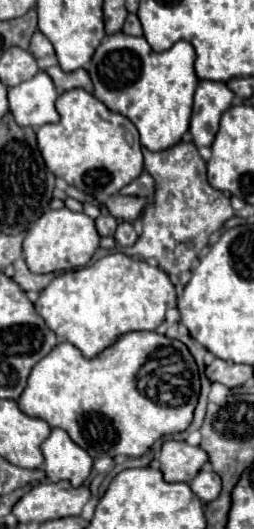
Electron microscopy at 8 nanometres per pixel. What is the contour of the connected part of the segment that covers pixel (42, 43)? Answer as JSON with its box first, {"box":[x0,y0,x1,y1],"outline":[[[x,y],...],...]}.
{"box":[30,31,54,57],"outline":[[[36,31],[30,39],[30,53],[34,53],[34,57],[46,57],[46,55],[54,55],[54,47],[48,41],[48,37],[40,31]]]}

